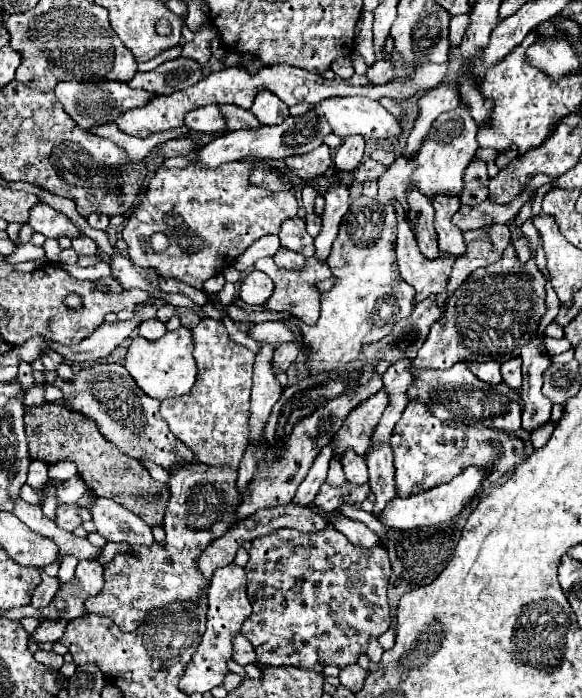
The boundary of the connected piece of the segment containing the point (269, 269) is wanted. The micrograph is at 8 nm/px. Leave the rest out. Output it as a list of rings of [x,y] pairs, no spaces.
[[[263,257],[255,263],[255,267],[259,271],[263,271],[265,275],[269,275],[275,281],[275,297],[271,297],[269,301],[264,303],[267,311],[291,311],[293,315],[297,315],[305,325],[313,325],[319,319],[319,295],[313,289],[317,281],[325,281],[331,277],[331,271],[327,267],[325,261],[315,261],[315,257],[309,257],[305,261],[305,265],[301,269],[283,269],[279,265],[275,265],[275,261],[271,257]]]

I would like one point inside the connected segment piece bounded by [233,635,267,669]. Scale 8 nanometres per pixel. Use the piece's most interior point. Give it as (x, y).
(243, 653)

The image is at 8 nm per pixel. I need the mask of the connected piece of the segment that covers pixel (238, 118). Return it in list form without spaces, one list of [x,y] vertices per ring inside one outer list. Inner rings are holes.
[[[221,107],[221,115],[225,115],[225,123],[229,131],[239,131],[243,127],[251,127],[251,129],[259,127],[253,113],[241,107]]]

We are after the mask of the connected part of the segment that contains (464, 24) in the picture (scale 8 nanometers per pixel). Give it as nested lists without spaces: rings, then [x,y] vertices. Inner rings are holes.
[[[469,15],[451,17],[449,24],[449,40],[451,46],[459,47],[459,45],[461,45],[461,39],[463,39],[467,27],[469,27]]]

